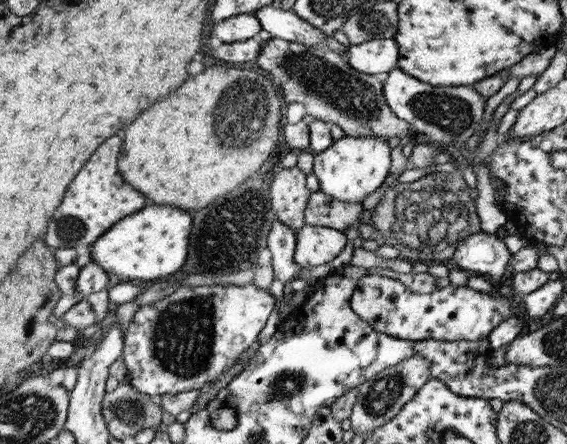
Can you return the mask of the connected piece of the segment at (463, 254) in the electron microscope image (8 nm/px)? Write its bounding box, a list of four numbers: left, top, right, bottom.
[452,231,511,281]

